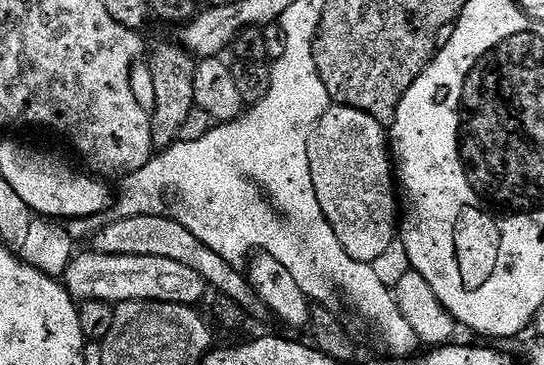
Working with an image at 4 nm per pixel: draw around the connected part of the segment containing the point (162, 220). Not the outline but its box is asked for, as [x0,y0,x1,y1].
[93,215,265,317]

